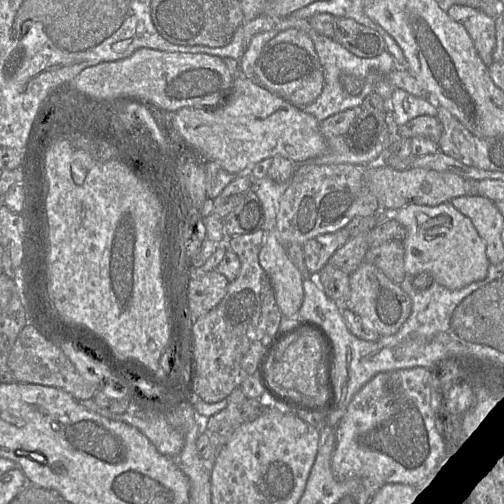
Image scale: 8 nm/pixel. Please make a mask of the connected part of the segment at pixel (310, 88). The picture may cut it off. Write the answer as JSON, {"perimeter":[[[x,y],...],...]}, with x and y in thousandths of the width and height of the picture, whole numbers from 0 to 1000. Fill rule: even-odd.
{"perimeter":[[[575,56],[532,81],[508,121],[504,163],[589,214],[623,202],[639,185],[645,145],[613,69]]]}

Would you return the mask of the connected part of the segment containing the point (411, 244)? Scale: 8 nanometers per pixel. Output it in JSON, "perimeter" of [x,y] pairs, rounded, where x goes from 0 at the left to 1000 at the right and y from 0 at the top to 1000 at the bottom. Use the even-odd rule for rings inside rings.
{"perimeter":[[[893,401],[863,409],[812,405],[790,415],[782,435],[808,456],[798,478],[806,546],[849,540],[861,560],[893,575],[915,573],[966,548],[972,520],[964,506],[964,484],[935,437]]]}

